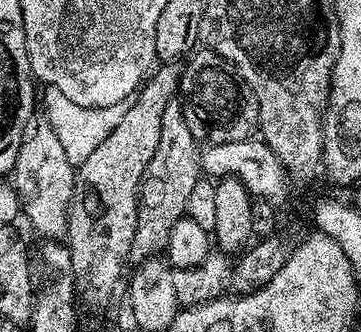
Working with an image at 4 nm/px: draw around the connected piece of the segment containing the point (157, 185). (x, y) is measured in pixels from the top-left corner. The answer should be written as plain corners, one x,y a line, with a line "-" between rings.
180,101
167,104
163,111
163,124
159,132
159,148
151,156
151,164
143,172
141,187
137,193
137,223
132,257
144,260
160,255
166,249
176,222
186,217
190,193
202,177
199,142
193,138
184,119
184,108

